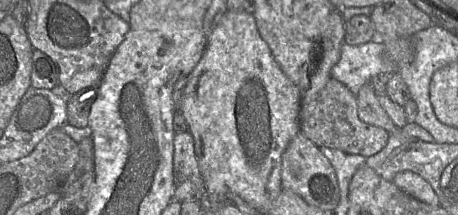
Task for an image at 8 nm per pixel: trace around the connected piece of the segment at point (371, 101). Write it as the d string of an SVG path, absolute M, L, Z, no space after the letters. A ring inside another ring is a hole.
M371 83L364 84L356 95L358 116L370 125L378 126L388 133L397 129L396 125L381 107Z

